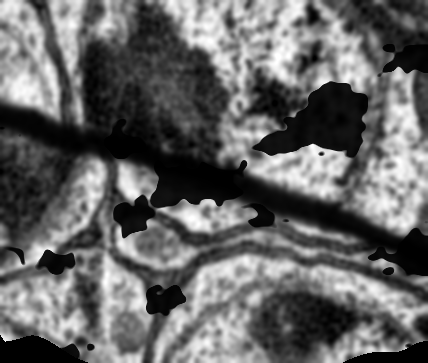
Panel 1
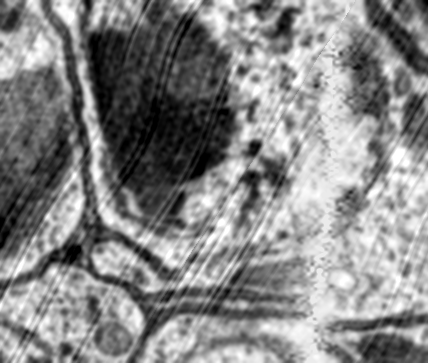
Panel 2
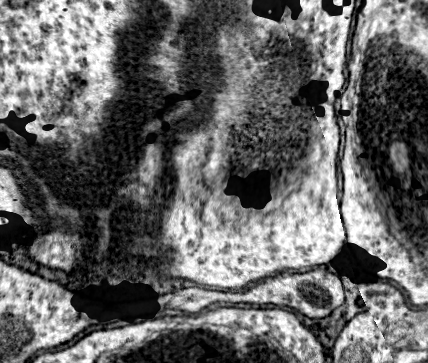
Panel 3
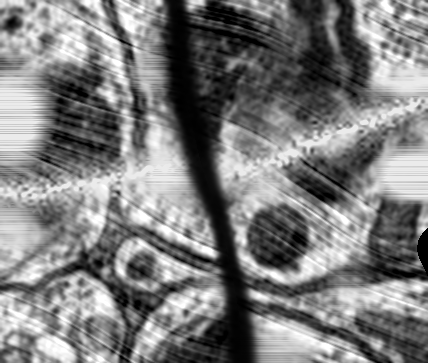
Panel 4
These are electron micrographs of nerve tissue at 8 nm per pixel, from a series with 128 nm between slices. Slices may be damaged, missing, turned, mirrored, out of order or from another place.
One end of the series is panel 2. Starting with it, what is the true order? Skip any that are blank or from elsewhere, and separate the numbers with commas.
2, 1, 4, 3

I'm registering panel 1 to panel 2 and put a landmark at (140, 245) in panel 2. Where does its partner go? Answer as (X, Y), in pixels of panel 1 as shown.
(161, 212)

